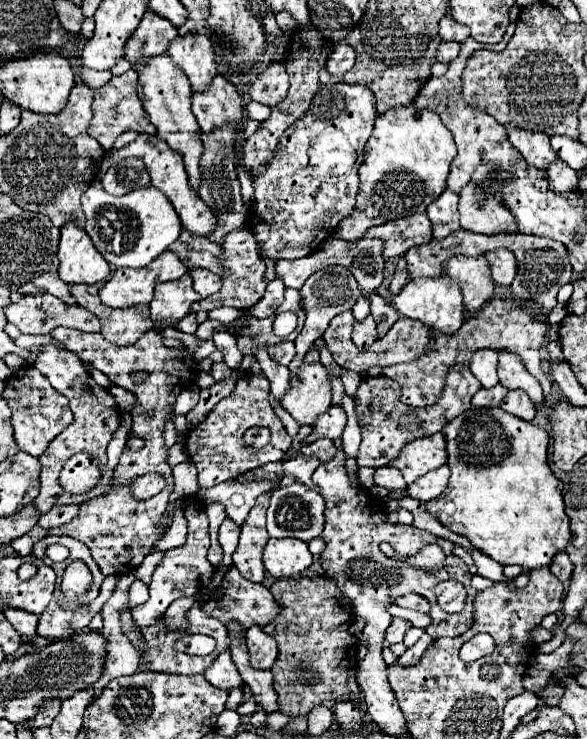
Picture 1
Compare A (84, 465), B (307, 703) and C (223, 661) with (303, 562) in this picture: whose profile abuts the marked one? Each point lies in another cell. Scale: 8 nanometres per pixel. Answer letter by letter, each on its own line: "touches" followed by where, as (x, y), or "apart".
A: apart
B: touches (288, 577)
C: apart

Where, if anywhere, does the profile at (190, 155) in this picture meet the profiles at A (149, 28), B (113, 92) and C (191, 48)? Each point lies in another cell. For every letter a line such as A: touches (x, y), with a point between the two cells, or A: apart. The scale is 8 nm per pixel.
A: touches (150, 59)
B: touches (142, 103)
C: touches (181, 71)

